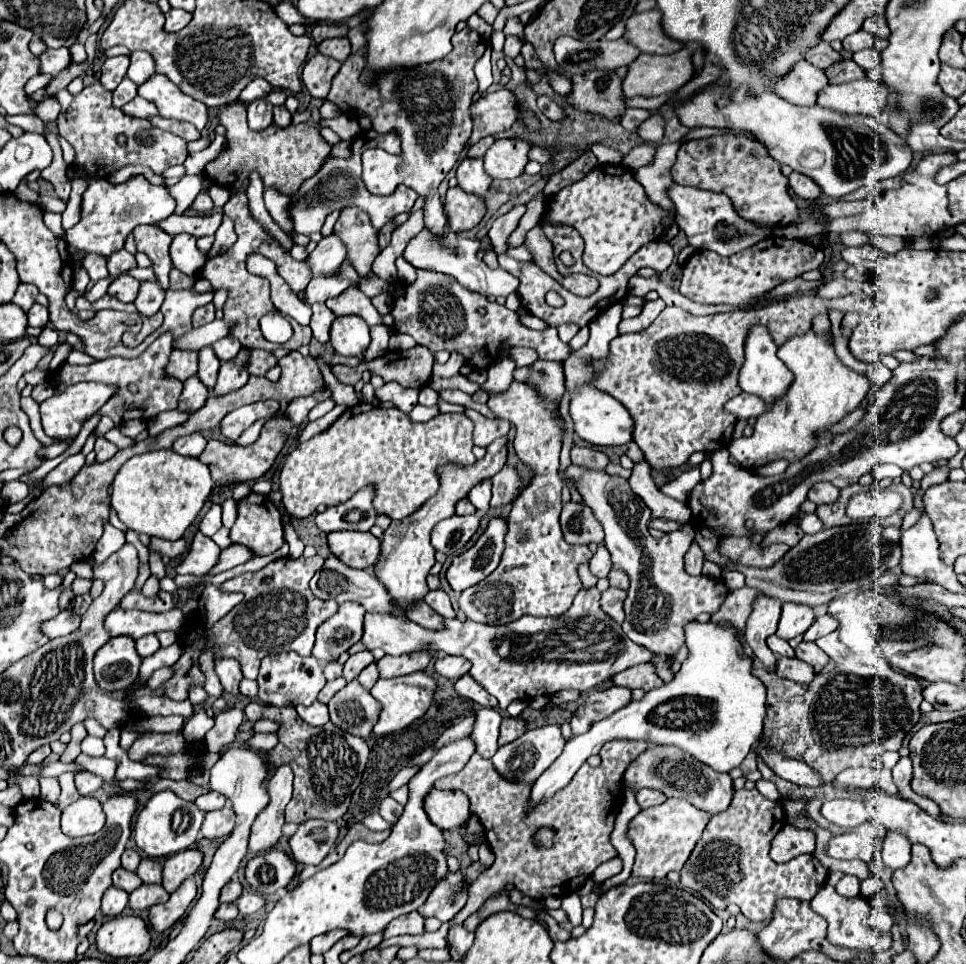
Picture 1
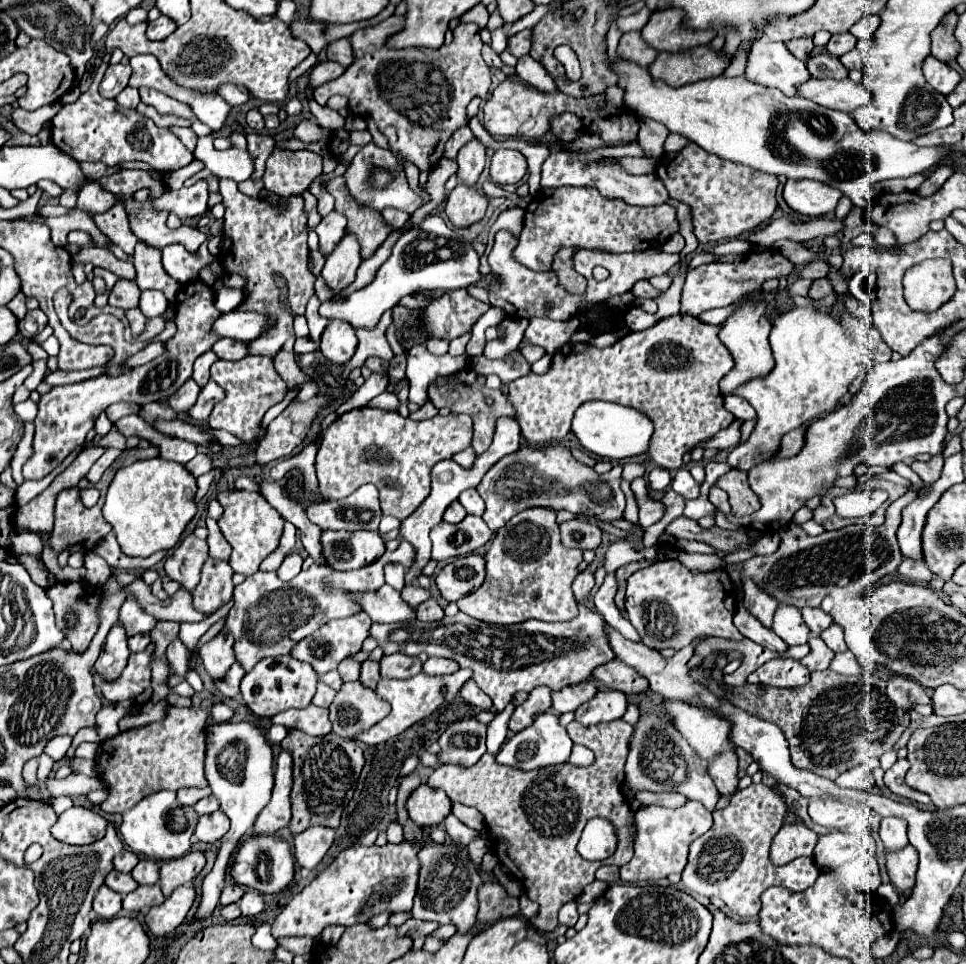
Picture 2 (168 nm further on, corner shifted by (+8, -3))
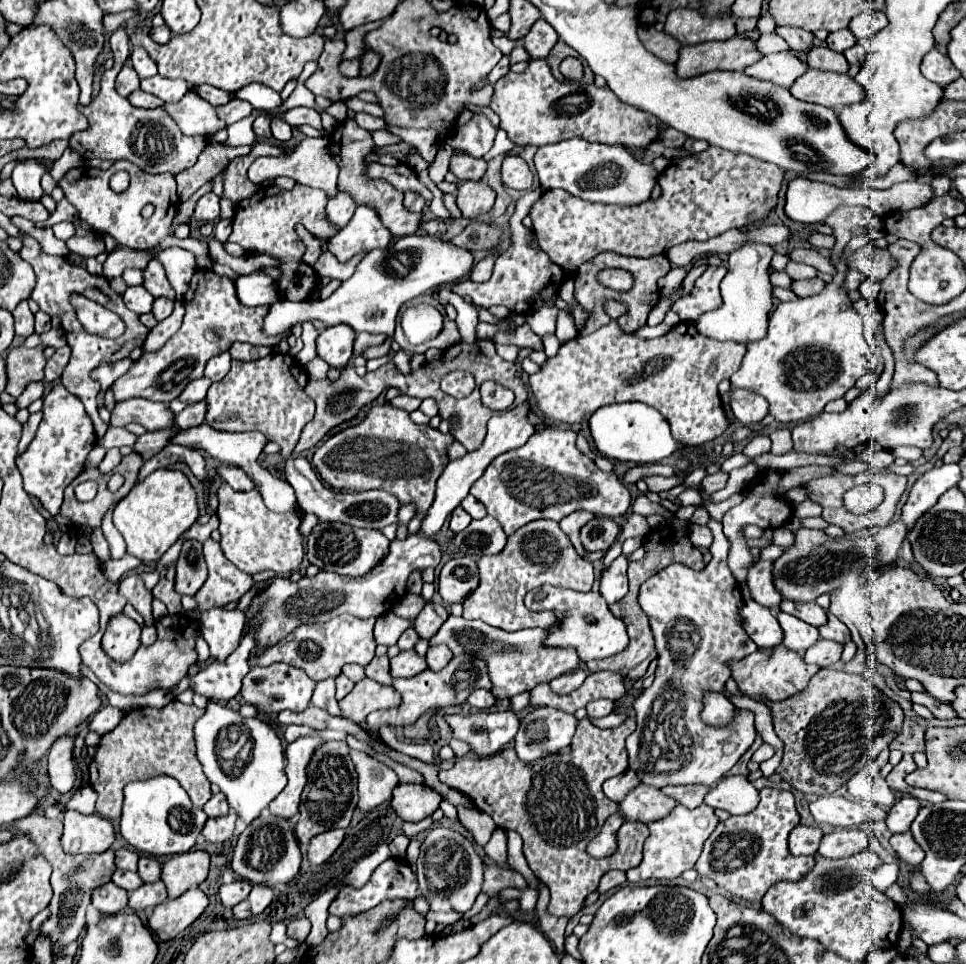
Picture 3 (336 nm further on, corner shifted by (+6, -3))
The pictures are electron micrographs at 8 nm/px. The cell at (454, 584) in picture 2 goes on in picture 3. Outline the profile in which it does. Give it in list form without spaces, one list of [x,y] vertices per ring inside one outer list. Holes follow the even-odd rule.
[[[469,557],[449,559],[439,575],[439,593],[445,603],[461,603],[479,585],[477,563]]]

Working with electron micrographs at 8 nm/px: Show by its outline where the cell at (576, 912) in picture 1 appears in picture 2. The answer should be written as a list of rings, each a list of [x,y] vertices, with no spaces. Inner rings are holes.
[[[569,901],[565,903],[559,913],[557,913],[557,919],[559,919],[559,925],[567,925],[567,927],[573,927],[577,923],[577,901]]]

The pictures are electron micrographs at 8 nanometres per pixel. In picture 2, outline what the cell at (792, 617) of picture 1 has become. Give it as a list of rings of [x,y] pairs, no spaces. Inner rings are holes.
[[[779,605],[775,611],[773,631],[787,643],[787,645],[801,645],[809,639],[809,627],[805,625],[801,611],[791,605]]]

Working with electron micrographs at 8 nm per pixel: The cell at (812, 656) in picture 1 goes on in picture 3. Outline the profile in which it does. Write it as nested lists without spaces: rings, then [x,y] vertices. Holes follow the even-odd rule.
[[[819,639],[815,645],[811,645],[807,649],[803,659],[807,663],[815,663],[819,667],[829,667],[829,665],[833,665],[833,663],[837,663],[841,659],[841,651],[843,651],[841,643]]]

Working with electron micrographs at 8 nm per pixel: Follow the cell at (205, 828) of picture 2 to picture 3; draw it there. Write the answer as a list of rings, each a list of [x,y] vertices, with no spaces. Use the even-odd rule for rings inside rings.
[[[233,811],[229,815],[223,815],[223,817],[207,819],[207,823],[203,827],[205,839],[209,843],[223,843],[223,841],[231,839],[233,829],[235,829],[235,819],[237,819],[237,815]]]

